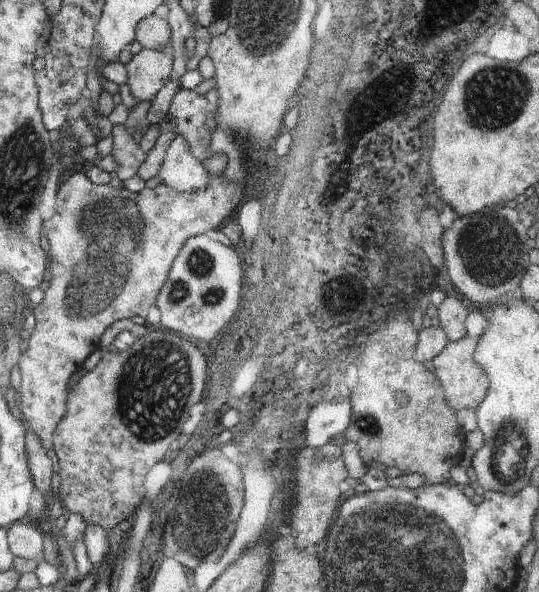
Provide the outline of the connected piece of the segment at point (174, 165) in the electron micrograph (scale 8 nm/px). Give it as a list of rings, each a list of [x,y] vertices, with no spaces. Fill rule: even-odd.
[[[176,135],[160,169],[160,179],[177,191],[201,191],[209,183],[208,171],[191,153],[182,135]]]

